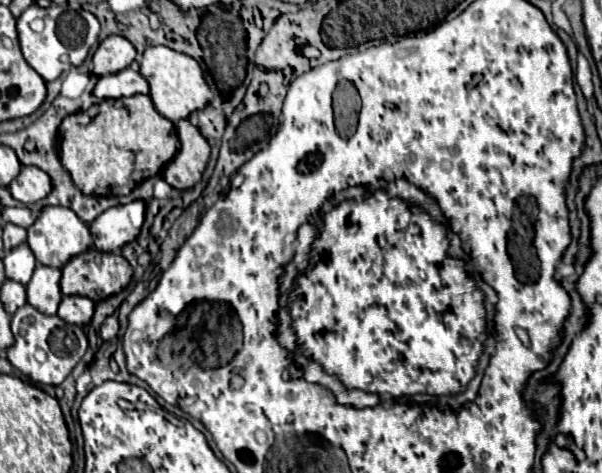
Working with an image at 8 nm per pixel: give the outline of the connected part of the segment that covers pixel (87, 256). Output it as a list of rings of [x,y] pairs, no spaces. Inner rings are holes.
[[[95,248],[73,256],[63,268],[61,268],[61,292],[65,296],[77,294],[77,296],[87,296],[93,302],[99,302],[111,294],[121,292],[129,282],[131,282],[133,270],[129,266],[129,262],[121,256],[121,254],[107,254],[107,252],[99,252]]]

